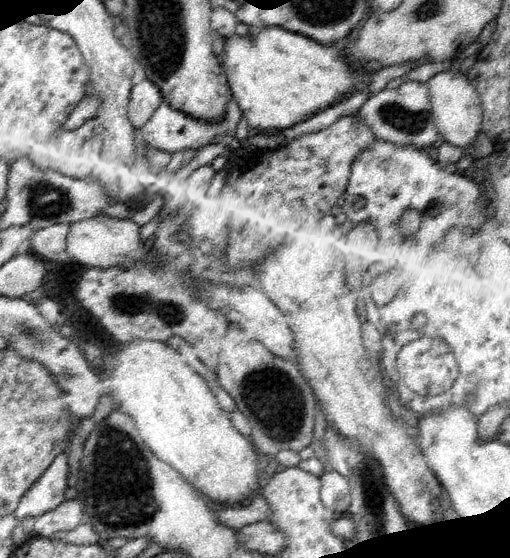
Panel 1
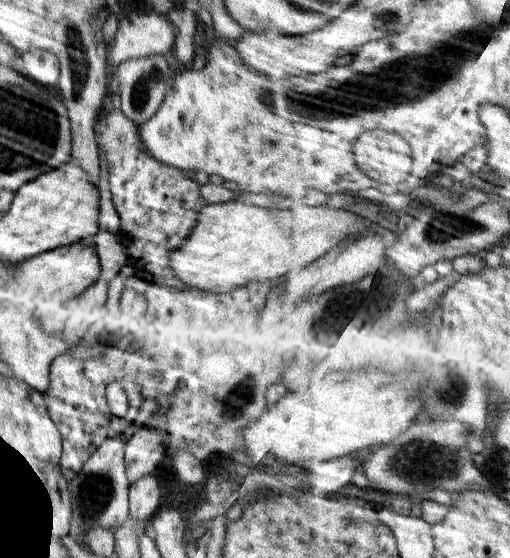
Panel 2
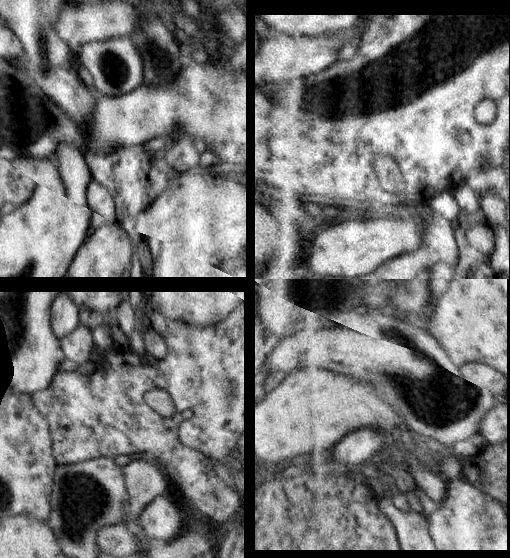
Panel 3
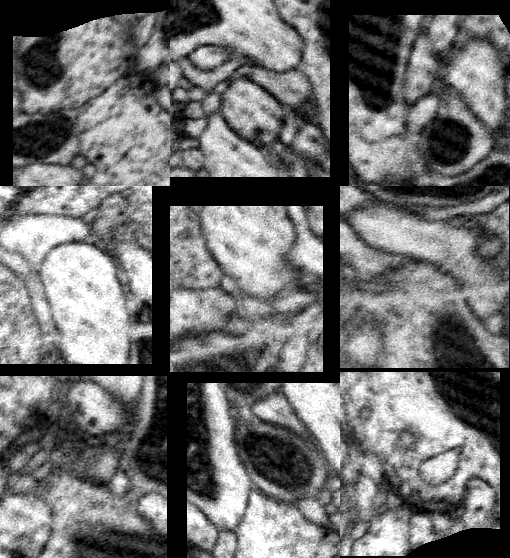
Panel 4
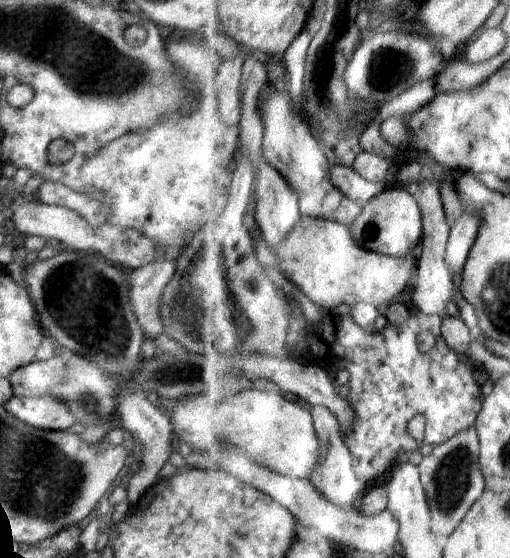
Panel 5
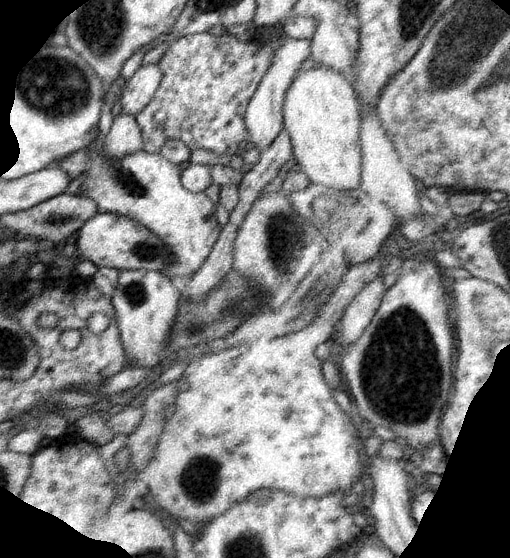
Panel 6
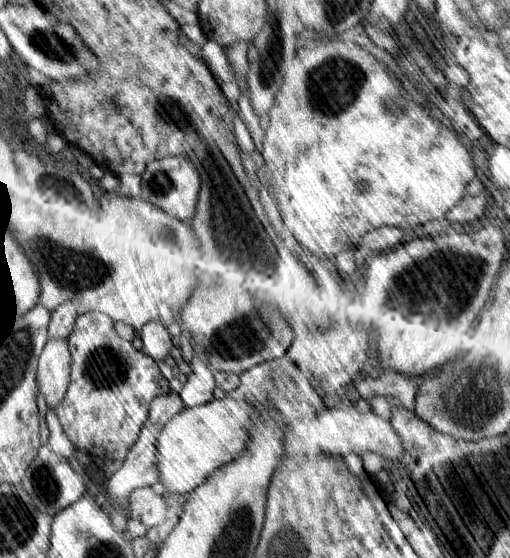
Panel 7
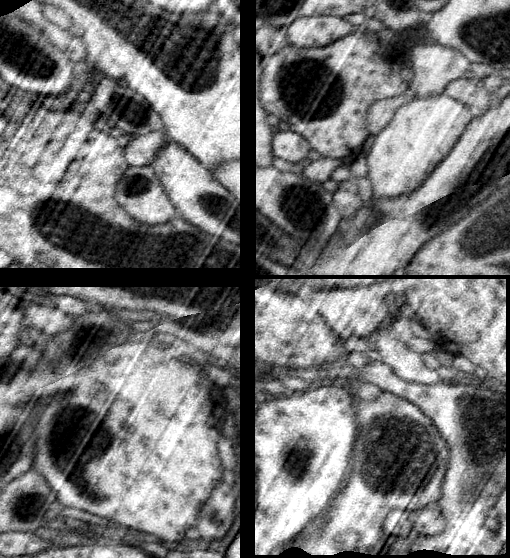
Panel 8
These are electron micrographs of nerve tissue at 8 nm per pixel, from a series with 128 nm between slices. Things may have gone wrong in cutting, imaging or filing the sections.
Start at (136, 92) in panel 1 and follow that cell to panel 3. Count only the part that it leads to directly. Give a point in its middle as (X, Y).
(65, 318)

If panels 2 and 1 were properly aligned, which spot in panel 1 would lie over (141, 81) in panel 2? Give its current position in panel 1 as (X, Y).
(407, 106)

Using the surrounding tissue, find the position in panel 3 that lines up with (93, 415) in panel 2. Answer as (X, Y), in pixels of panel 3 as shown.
(99, 427)

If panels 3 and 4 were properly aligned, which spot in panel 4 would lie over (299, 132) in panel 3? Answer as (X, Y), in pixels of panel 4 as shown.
(408, 303)

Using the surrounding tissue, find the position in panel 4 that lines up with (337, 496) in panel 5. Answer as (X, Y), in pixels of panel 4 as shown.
(6, 222)

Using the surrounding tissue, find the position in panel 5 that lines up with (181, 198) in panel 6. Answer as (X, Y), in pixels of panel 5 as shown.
(362, 295)

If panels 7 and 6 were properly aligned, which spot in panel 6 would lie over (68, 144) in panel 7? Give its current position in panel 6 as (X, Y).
(32, 267)

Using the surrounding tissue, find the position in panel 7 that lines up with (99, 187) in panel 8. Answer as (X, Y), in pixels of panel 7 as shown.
(140, 148)

